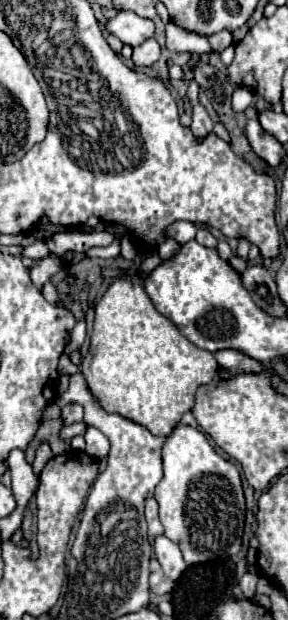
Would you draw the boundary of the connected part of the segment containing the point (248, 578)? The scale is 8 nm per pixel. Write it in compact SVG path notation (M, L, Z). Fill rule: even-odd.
M246 572L246 574L240 578L240 588L242 588L242 592L244 592L246 598L254 598L254 596L256 596L256 584L258 584L258 574Z

